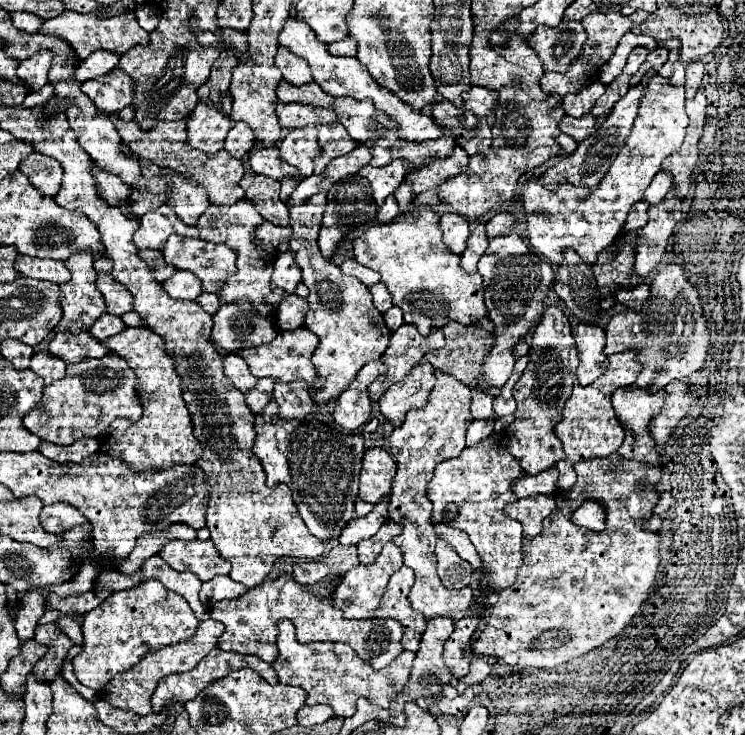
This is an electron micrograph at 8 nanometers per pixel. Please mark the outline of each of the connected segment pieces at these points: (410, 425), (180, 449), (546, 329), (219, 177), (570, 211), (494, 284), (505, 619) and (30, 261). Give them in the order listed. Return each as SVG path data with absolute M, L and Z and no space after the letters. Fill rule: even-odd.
M434 370L436 384L430 390L428 402L424 408L410 410L400 428L394 428L390 434L390 454L396 460L396 476L392 480L392 502L390 502L390 518L404 526L404 532L396 536L392 542L402 550L404 564L414 570L414 586L408 594L410 606L422 612L426 618L436 616L452 616L452 614L468 614L474 604L474 592L470 586L460 590L446 590L436 574L436 534L432 530L432 504L426 498L426 486L432 478L432 470L436 464L448 458L456 458L464 448L466 428L472 422L470 416L470 390L466 384L456 380L452 374L444 370Z
M142 326L126 328L122 334L104 340L104 344L112 354L122 356L138 374L138 394L144 404L144 414L138 422L130 422L125 418L112 422L106 433L98 438L100 450L114 458L122 458L138 472L170 468L174 464L194 464L202 456L202 446L192 434L192 418L182 400L182 378L174 370L176 366L172 356L166 352L164 338Z
M546 308L540 324L532 334L528 358L530 362L512 390L518 408L514 412L514 422L506 428L506 436L508 452L520 462L522 470L526 474L538 474L564 458L562 446L554 434L554 422L562 418L560 410L572 394L572 386L576 382L576 368L580 364L572 326L560 308Z
M110 112L108 116L110 116L110 120L114 122L118 134L122 136L122 140L126 142L126 146L130 148L130 152L136 158L154 162L160 168L170 168L170 170L178 172L180 176L184 176L188 180L194 180L196 184L200 184L208 192L210 204L216 204L216 206L220 206L220 204L234 204L234 202L244 198L244 190L238 184L240 178L244 176L242 162L232 158L224 148L220 152L212 154L212 156L208 156L206 152L198 152L198 150L190 148L190 144L186 142L186 136L188 136L188 130L186 130L188 116L182 118L182 120L176 120L176 122L158 122L150 130L140 128L136 120L130 120L130 122L122 120L116 112Z
M656 74L648 82L638 118L624 148L594 190L562 182L554 192L550 192L540 182L540 176L526 178L520 192L520 206L524 208L530 244L554 266L562 266L562 254L566 248L576 250L584 262L594 264L598 254L620 234L632 204L642 200L644 190L660 170L662 160L680 150L688 126L684 102L684 86L672 86L668 78Z
M516 234L492 238L488 250L496 250L496 254L484 254L478 262L478 272L484 278L484 302L490 320L494 322L494 346L486 356L476 382L502 388L516 362L514 346L530 334L532 326L544 312L546 296L554 286L554 268L552 264L538 260Z
M616 452L610 458L582 460L574 466L578 480L568 490L556 490L556 510L544 520L542 532L532 540L524 540L524 562L518 570L518 578L512 590L498 594L492 612L486 618L486 626L474 640L472 654L494 656L510 666L520 668L556 668L580 654L586 654L606 640L616 636L640 610L648 598L650 586L656 580L660 564L660 536L644 528L654 514L652 508L660 500L656 484L660 480L660 468L642 466L642 462L630 462ZM596 498L602 502L608 514L608 524L602 534L582 530L570 522L572 512L584 502Z
M20 254L14 262L14 268L18 270L18 274L28 278L50 280L56 284L64 284L70 280L70 270L64 266L64 262L58 262L58 260L42 260L42 258Z

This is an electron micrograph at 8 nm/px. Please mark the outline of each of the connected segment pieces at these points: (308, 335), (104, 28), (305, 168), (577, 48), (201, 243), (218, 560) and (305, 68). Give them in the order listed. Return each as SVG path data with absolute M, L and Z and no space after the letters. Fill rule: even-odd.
M304 326L296 328L296 330L280 330L278 336L268 342L268 344L260 344L260 346L254 346L254 348L246 348L246 350L238 350L236 354L242 356L250 368L250 372L256 376L256 378L274 378L274 380L280 380L280 382L294 382L294 380L304 380L312 386L322 386L322 380L316 378L316 370L310 362L310 356L312 352L316 350L318 346L318 336L312 334L310 330L306 330Z
M66 10L66 14L60 14L58 18L44 20L38 32L64 38L76 50L78 58L82 58L82 60L86 60L94 50L110 50L110 52L116 52L116 54L124 54L136 44L146 46L146 42L150 40L148 32L138 26L138 20L136 20L134 12L118 14L118 16L112 16L112 18L98 18L98 14L80 14L80 12Z
M312 126L288 130L280 142L280 158L298 168L304 178L314 174L314 158L318 158L318 154L322 154L322 148Z
M564 18L558 26L538 26L530 38L530 46L540 56L544 70L566 72L568 66L582 58L586 30L580 20Z
M172 234L164 246L164 258L178 270L190 270L202 280L204 292L218 292L218 286L234 272L236 254L226 244Z
M170 540L158 556L170 564L178 572L194 572L202 582L212 580L218 574L230 572L230 562L226 562L218 550L214 548L212 540Z
M282 46L278 48L278 54L274 58L274 64L280 68L282 78L294 86L302 86L312 82L312 74L310 74L310 64L302 58L298 58L296 54L290 54L290 50L284 50Z

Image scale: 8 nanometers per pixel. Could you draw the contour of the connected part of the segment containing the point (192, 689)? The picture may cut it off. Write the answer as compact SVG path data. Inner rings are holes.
M218 646L206 656L206 658L202 658L200 662L198 662L198 666L194 666L192 670L188 670L188 672L182 672L182 674L170 674L170 676L164 676L160 682L158 682L158 686L156 686L156 690L154 690L154 694L152 694L152 708L154 708L154 712L160 712L160 708L164 706L164 702L188 702L190 698L194 698L198 692L202 692L210 682L214 682L216 678L224 678L226 674L230 674L232 670L240 670L240 668L252 668L252 670L256 670L266 682L270 682L270 684L276 684L278 682L278 678L276 678L276 674L274 674L274 670L270 668L270 664L268 662L262 662L262 658L258 658L258 656L250 656L250 654L238 654L238 652L224 652L224 650L220 650Z

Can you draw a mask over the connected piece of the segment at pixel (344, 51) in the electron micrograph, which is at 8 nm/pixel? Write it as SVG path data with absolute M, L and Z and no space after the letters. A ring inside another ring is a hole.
M344 38L344 40L338 40L338 42L334 42L334 44L328 44L328 50L330 50L330 54L334 54L334 56L356 56L356 52L358 52L358 46L356 46L356 42L354 42L354 38Z

